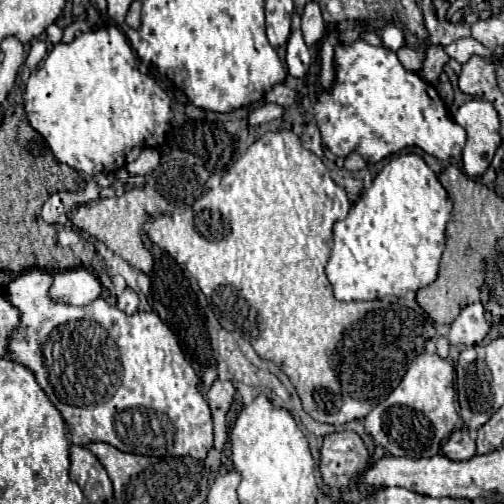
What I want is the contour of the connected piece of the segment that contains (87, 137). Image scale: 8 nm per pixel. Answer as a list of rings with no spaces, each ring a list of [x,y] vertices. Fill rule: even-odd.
[[[115,25],[79,33],[69,45],[57,43],[31,73],[23,99],[31,127],[43,135],[57,161],[87,175],[117,173],[125,167],[125,157],[133,147],[155,147],[163,139],[171,121],[171,101],[167,93],[135,67],[133,49],[129,47],[127,37]]]

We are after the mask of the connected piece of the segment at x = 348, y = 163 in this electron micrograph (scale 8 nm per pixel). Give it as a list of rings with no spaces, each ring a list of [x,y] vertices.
[[[349,153],[345,157],[345,169],[357,171],[357,169],[365,169],[365,167],[367,167],[367,163],[365,163],[365,159],[359,153]]]

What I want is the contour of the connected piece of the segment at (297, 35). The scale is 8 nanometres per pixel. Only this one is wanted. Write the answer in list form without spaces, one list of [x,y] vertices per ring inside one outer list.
[[[295,29],[289,35],[285,63],[287,63],[289,75],[293,75],[293,77],[303,77],[307,73],[307,69],[309,69],[309,49],[307,49],[299,29]]]

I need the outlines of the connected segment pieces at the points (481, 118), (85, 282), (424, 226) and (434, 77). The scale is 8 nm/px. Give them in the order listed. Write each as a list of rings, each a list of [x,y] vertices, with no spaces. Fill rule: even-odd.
[[[471,99],[459,107],[455,121],[467,131],[463,169],[469,177],[481,177],[495,155],[499,137],[499,115],[491,101]]]
[[[83,267],[69,269],[55,273],[53,289],[49,289],[49,295],[61,303],[89,305],[101,295],[101,283],[91,271]]]
[[[415,153],[393,157],[373,179],[373,185],[361,193],[349,215],[333,225],[333,249],[325,273],[333,285],[335,297],[339,301],[371,301],[387,295],[403,297],[407,291],[419,291],[421,287],[431,285],[439,273],[449,215],[451,201],[447,191],[425,161]]]
[[[441,45],[437,47],[431,47],[427,49],[427,55],[425,55],[425,61],[423,61],[423,67],[421,67],[421,75],[423,79],[427,79],[431,85],[437,85],[439,83],[439,75],[441,75],[441,69],[443,65],[449,61],[447,53],[443,51]]]

